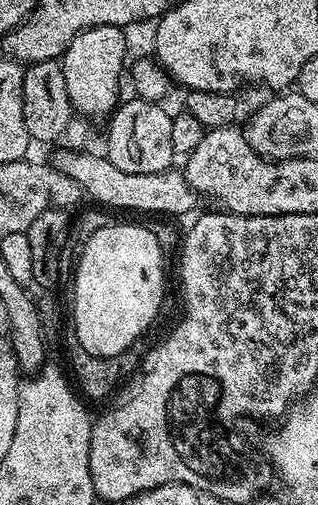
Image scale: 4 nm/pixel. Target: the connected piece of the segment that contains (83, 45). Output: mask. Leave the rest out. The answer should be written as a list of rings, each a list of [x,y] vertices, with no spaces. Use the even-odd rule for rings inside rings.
[[[99,25],[93,29],[83,29],[76,34],[74,43],[66,47],[62,75],[66,75],[66,95],[70,95],[70,103],[77,114],[88,119],[107,118],[120,104],[120,76],[123,73],[125,76],[126,62],[129,60],[128,41],[124,33],[125,30],[118,25]]]

